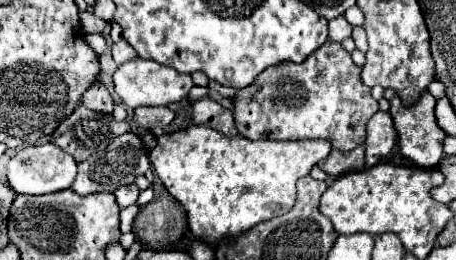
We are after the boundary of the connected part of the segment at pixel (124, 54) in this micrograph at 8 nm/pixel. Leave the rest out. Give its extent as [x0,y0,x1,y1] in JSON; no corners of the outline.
[111,40,137,64]

